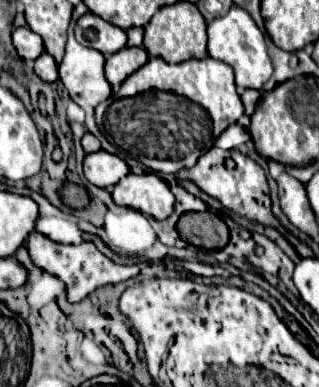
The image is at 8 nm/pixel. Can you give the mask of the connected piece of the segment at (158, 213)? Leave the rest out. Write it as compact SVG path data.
M128 174L112 190L112 200L118 206L134 208L156 220L164 220L174 210L174 194L168 184L156 174Z

